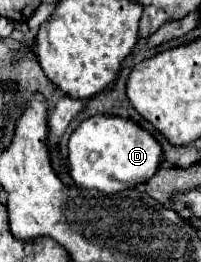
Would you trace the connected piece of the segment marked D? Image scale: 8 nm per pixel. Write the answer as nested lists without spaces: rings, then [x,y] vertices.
[[[96,115],[82,121],[68,141],[68,163],[74,183],[102,193],[118,193],[146,183],[156,173],[160,159],[162,147],[148,131],[114,115]]]

